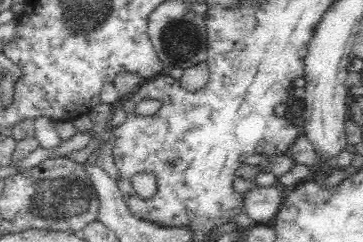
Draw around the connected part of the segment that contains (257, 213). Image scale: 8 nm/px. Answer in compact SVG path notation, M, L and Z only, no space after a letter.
M278 183L267 187L256 186L255 189L242 193L242 197L242 212L246 212L255 224L267 223L275 218L283 202L282 188Z

